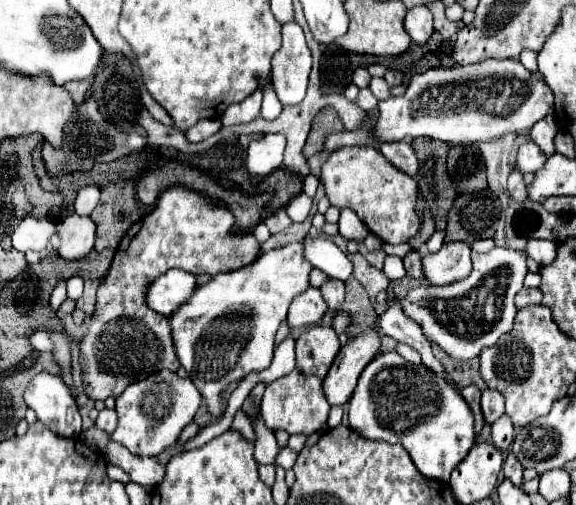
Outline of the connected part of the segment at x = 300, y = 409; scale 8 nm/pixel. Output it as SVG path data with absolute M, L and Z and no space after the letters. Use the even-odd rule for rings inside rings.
M316 325L296 339L294 371L268 383L262 395L262 419L270 431L286 431L288 435L312 435L320 431L330 413L330 403L322 391L322 385L338 349L338 335L330 327Z

